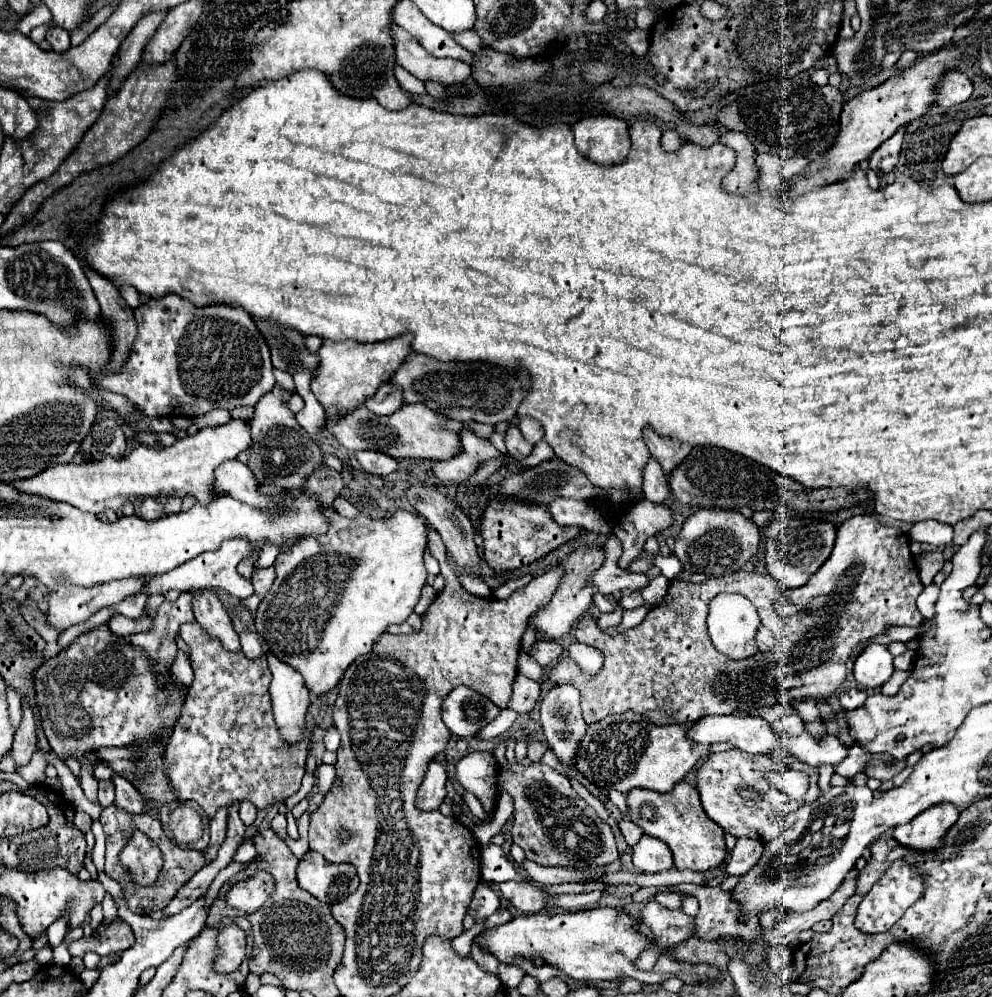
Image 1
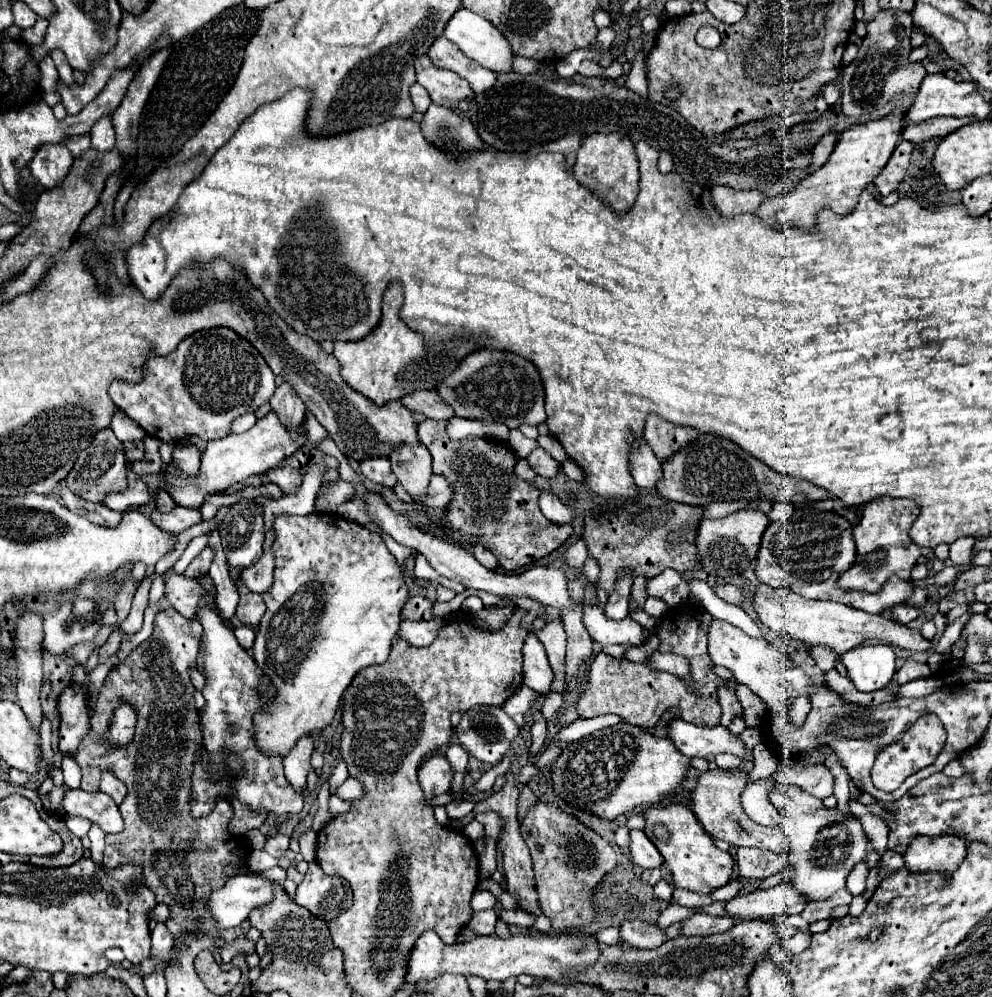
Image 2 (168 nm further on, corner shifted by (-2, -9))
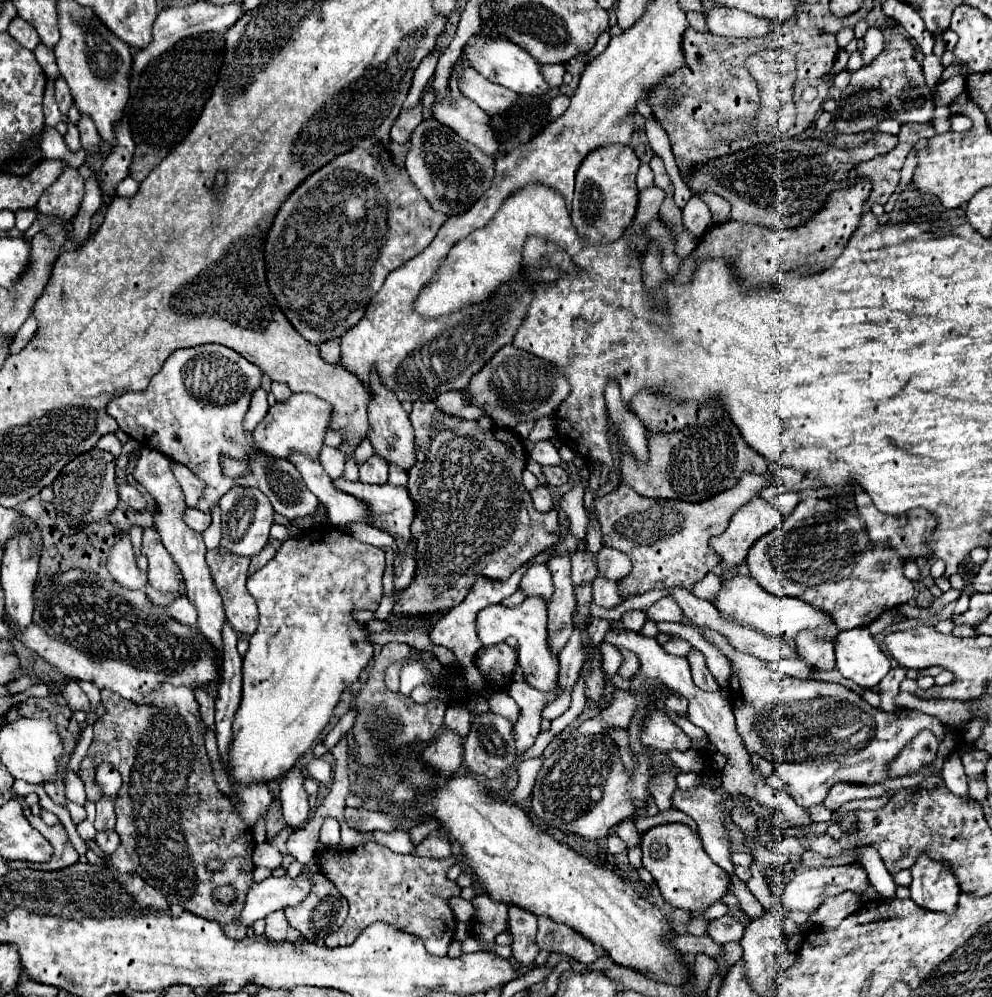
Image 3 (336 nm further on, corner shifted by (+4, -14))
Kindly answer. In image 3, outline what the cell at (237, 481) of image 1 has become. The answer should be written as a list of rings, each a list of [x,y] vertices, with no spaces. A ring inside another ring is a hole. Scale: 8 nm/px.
[[[316,528],[310,532],[304,532],[302,536],[294,538],[294,540],[286,540],[282,544],[282,548],[278,550],[276,558],[270,560],[262,570],[254,572],[248,578],[248,592],[256,598],[258,602],[258,612],[260,612],[260,624],[256,628],[256,632],[250,638],[250,648],[244,656],[244,690],[242,690],[242,702],[240,708],[236,710],[234,716],[234,724],[232,724],[232,746],[230,746],[230,754],[228,754],[228,772],[236,782],[242,784],[254,784],[254,782],[272,782],[282,778],[294,764],[296,760],[308,752],[308,748],[312,748],[312,744],[318,740],[318,736],[322,734],[322,730],[326,728],[334,706],[340,700],[340,694],[344,688],[348,688],[352,682],[358,680],[360,672],[368,666],[370,658],[374,656],[374,646],[366,642],[366,636],[370,634],[362,624],[358,624],[356,620],[352,620],[350,612],[354,608],[364,608],[364,610],[376,610],[380,600],[382,600],[382,574],[384,574],[384,552],[378,546],[370,546],[364,542],[358,542],[354,536],[334,530],[334,528]]]

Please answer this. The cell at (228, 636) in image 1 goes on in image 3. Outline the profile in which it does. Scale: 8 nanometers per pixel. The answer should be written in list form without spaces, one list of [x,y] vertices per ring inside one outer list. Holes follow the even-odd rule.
[[[148,528],[142,536],[142,554],[148,558],[148,580],[150,586],[158,590],[172,590],[178,592],[182,584],[182,574],[178,570],[178,564],[172,560],[172,556],[162,546],[158,532]]]

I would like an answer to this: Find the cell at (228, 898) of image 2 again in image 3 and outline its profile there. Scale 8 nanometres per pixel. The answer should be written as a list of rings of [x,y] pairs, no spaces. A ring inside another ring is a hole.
[[[288,874],[282,878],[268,876],[264,882],[254,884],[248,892],[244,910],[240,920],[246,926],[252,926],[256,920],[266,918],[276,910],[284,910],[288,906],[300,904],[312,890],[312,882],[306,876],[290,878]]]

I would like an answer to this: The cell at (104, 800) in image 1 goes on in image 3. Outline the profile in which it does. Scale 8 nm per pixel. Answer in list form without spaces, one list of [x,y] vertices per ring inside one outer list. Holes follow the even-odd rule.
[[[98,832],[96,844],[98,844],[98,848],[104,854],[114,854],[116,848],[118,848],[118,844],[120,844],[120,838],[118,838],[116,832]]]

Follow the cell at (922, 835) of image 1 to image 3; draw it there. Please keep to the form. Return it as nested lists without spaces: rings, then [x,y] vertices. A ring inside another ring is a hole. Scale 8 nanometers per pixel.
[[[926,854],[916,860],[910,868],[912,886],[910,898],[924,910],[954,914],[958,906],[960,886],[952,874],[952,870],[942,862],[930,862]]]

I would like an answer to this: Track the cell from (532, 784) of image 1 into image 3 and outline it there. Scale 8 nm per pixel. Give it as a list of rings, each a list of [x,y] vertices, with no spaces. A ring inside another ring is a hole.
[[[538,918],[536,944],[540,950],[568,954],[570,958],[582,964],[592,964],[596,960],[594,944],[590,944],[586,938],[582,938],[568,926],[552,922],[550,918]]]

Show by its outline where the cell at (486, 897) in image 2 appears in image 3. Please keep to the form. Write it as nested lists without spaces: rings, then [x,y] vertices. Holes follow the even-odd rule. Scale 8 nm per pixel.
[[[460,896],[452,898],[450,906],[452,906],[452,912],[458,922],[470,922],[470,918],[474,918],[474,906],[470,902],[466,902],[464,898],[460,898]]]

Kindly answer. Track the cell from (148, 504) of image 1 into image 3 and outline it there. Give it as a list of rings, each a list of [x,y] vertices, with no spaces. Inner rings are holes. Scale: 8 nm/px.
[[[188,508],[186,514],[184,514],[184,522],[186,522],[192,530],[196,530],[196,532],[204,532],[204,530],[210,526],[212,518],[210,518],[210,514],[204,514],[204,512],[200,512],[200,510]]]

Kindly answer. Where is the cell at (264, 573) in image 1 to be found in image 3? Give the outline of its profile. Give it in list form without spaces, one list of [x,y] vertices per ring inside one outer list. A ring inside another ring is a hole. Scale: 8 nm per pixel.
[[[264,546],[264,548],[252,558],[252,564],[250,564],[250,570],[248,570],[248,572],[254,574],[254,572],[260,570],[262,566],[266,566],[274,556],[276,556],[276,550],[274,550],[272,546]]]

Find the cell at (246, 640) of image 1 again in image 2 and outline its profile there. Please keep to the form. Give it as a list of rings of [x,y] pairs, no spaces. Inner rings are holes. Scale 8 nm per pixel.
[[[238,627],[236,631],[234,631],[234,635],[236,635],[236,639],[238,639],[238,643],[246,649],[246,651],[250,651],[252,649],[252,645],[254,645],[254,631],[250,629],[250,627]]]

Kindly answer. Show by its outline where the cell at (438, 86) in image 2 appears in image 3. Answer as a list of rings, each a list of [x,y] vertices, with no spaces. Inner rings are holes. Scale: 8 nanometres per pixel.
[[[446,96],[440,104],[434,102],[432,116],[452,128],[460,138],[476,144],[488,156],[500,154],[500,144],[494,130],[490,128],[490,116],[468,98],[452,102],[452,98]]]

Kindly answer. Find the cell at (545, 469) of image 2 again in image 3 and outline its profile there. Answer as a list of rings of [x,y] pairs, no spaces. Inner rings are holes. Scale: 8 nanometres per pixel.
[[[544,466],[542,468],[550,486],[562,486],[568,482],[568,474],[560,466]]]

